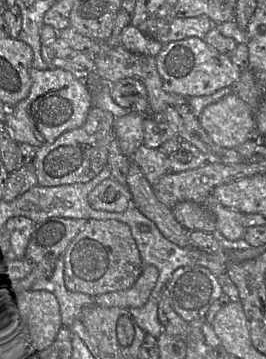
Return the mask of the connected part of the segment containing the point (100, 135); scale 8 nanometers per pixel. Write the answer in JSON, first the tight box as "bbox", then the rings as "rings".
{"bbox":[32,106,116,187],"rings":[[[93,106],[82,126],[64,132],[52,144],[39,148],[32,161],[37,185],[55,187],[87,183],[95,178],[107,166],[109,145],[116,138],[115,120],[112,113]]]}

